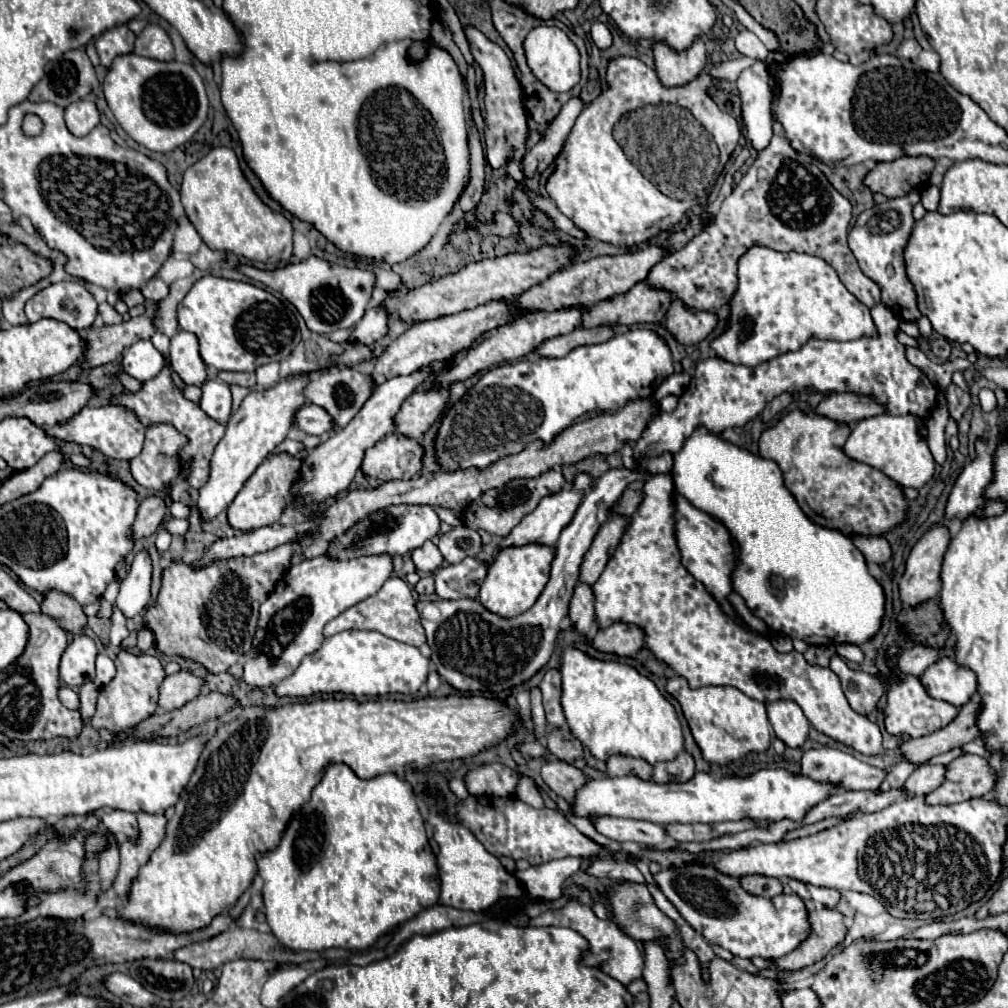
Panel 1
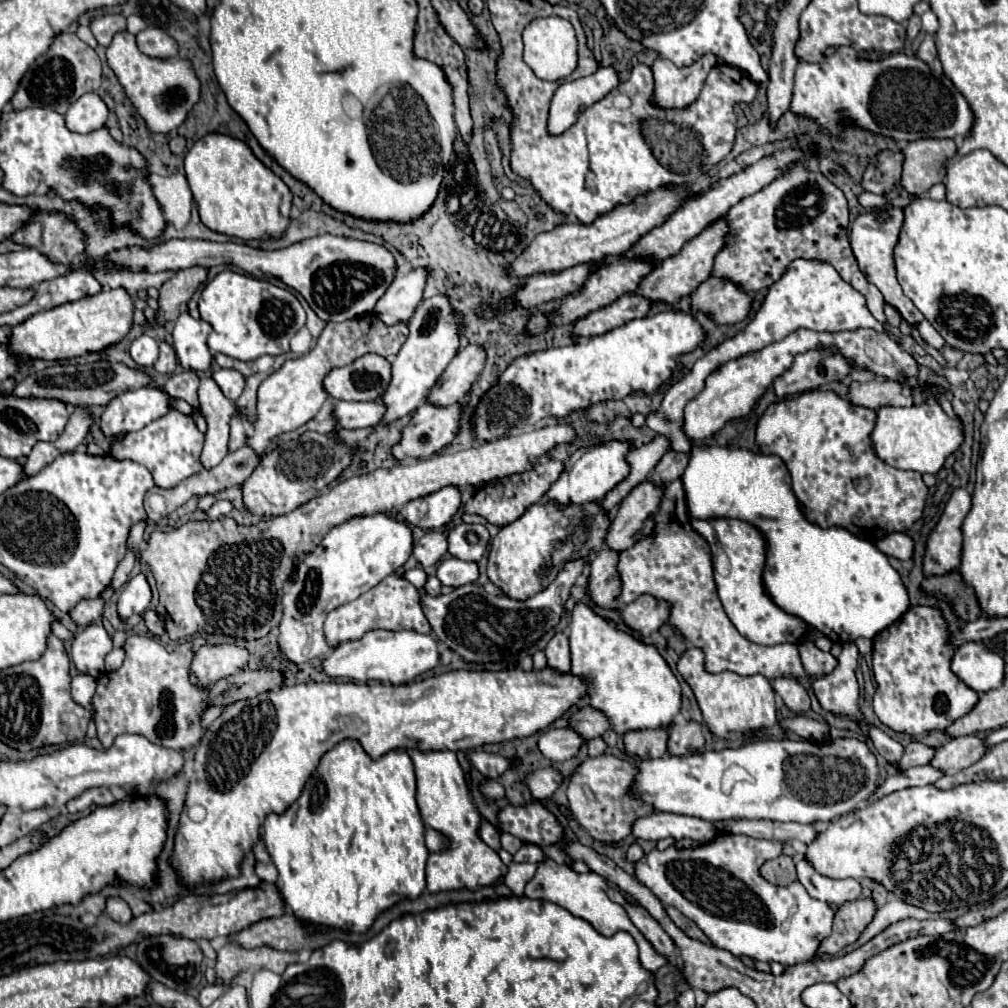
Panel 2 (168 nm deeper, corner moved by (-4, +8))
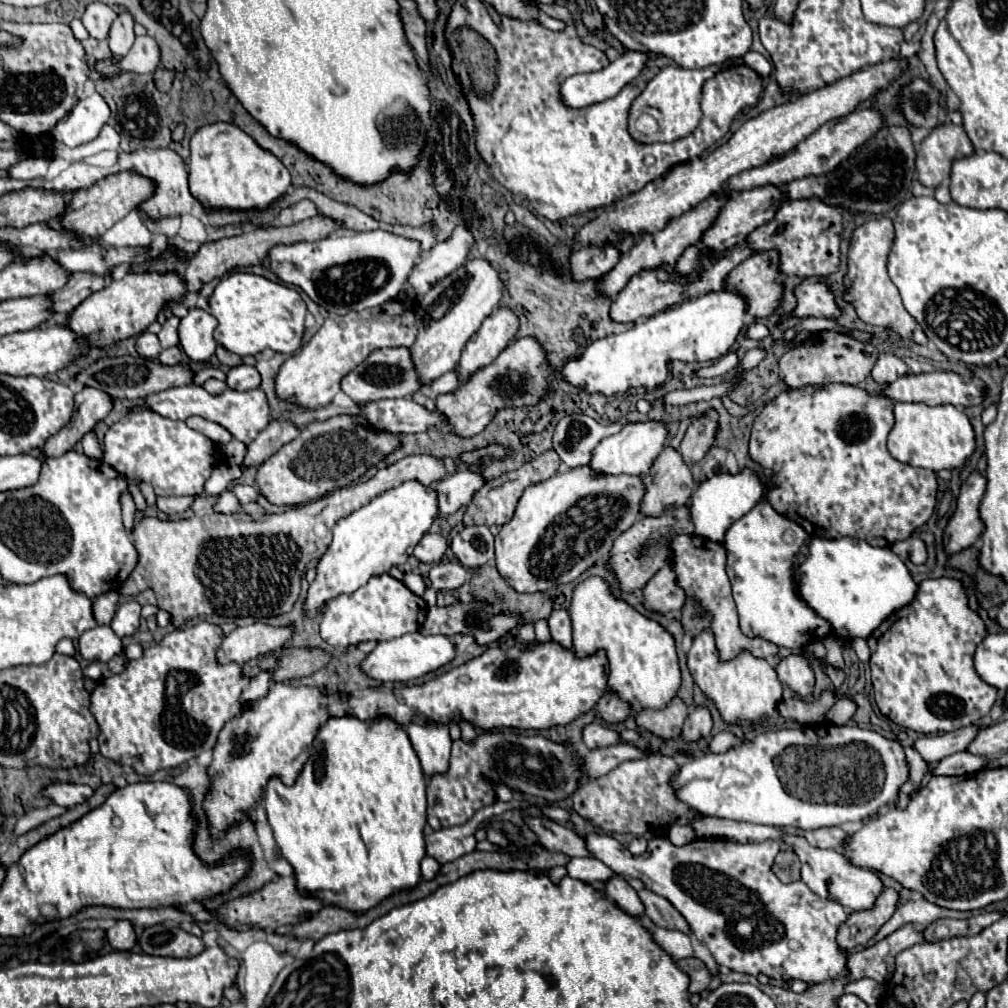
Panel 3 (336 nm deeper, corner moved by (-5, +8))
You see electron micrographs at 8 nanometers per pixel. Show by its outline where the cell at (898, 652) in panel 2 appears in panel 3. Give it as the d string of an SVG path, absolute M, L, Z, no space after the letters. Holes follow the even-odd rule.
M925 579L919 585L915 599L891 613L869 637L871 649L871 679L873 679L873 697L879 711L889 717L893 723L913 729L923 735L947 733L967 725L973 725L989 713L997 701L997 687L987 685L973 667L973 655L977 645L985 639L985 621L979 613L969 609L969 599L965 595L963 583L959 579Z

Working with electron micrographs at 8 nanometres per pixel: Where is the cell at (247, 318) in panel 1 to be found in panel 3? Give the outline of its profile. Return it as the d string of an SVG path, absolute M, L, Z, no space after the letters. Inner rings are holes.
M233 271L215 287L209 307L219 321L215 341L239 357L257 355L267 347L279 353L295 353L301 347L307 307L303 297L283 283L269 281L253 273Z

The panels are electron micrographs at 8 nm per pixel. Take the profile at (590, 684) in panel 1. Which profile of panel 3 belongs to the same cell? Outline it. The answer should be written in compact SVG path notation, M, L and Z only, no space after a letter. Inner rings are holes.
M587 577L573 589L573 599L569 607L569 615L573 621L573 651L579 657L591 655L597 649L605 649L609 657L609 687L627 703L631 703L633 711L641 711L647 707L665 707L675 695L681 685L681 669L675 649L673 635L655 619L649 619L641 615L635 607L631 607L627 601L611 595L609 583L603 577Z

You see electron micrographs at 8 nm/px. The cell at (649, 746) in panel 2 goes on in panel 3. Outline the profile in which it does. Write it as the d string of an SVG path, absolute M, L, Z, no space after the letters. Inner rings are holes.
M673 697L665 709L647 709L637 713L637 725L663 737L663 739L677 739L683 727L683 721L687 719L687 705Z

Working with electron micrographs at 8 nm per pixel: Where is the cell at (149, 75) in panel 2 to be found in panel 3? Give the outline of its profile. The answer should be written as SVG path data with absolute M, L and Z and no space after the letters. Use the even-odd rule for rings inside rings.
M121 11L117 15L117 19L113 21L111 31L109 31L109 47L111 47L111 53L115 57L127 55L127 51L135 39L133 25L135 25L135 19L131 17L129 11Z

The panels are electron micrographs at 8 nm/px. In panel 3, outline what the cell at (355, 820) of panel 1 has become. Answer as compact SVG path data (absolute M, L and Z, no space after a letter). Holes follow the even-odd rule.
M343 715L343 717L331 717L327 719L327 723L323 723L323 727L319 727L313 745L311 745L311 755L307 759L307 763L303 765L303 771L299 773L297 781L289 787L283 785L281 779L271 777L265 789L265 811L267 811L267 819L273 827L273 835L277 841L277 847L281 851L281 855L293 865L295 875L297 875L297 889L299 893L307 893L307 895L315 895L319 897L323 903L333 903L339 905L343 909L355 911L355 913L363 913L371 907L375 907L379 901L383 901L385 897L401 891L401 889L409 889L415 887L421 879L421 859L425 857L425 841L423 841L423 827L425 827L425 809L427 809L427 801L425 801L425 785L427 785L427 775L421 769L419 757L415 753L415 749L411 747L411 741L405 733L405 729L395 723L391 717L387 715L379 715L377 719L357 719L353 715Z

